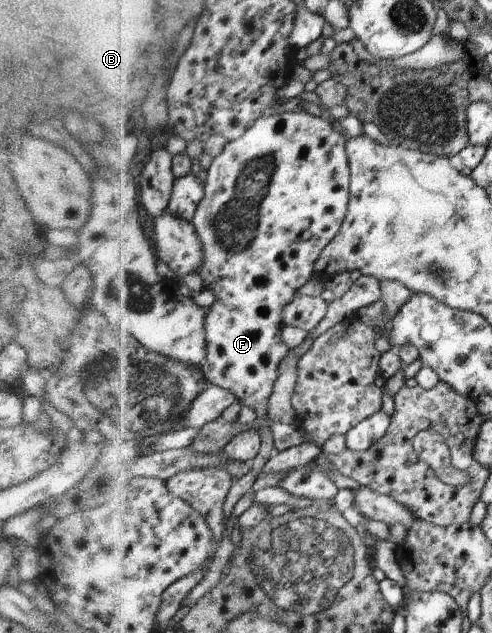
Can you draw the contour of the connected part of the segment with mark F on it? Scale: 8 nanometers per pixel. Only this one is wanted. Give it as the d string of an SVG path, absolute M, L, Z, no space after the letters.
M306 111L280 113L280 115L262 117L256 121L256 125L252 125L252 129L248 129L248 133L235 141L231 141L225 147L225 150L213 161L211 168L207 171L208 178L205 183L207 187L207 196L204 197L204 201L200 203L200 211L196 213L196 219L194 219L194 225L198 229L198 235L204 243L204 249L206 249L206 265L200 267L200 271L197 273L203 278L206 284L210 284L210 290L216 293L218 301L212 308L212 313L208 315L208 354L209 356L200 365L204 369L204 373L208 375L208 384L224 387L236 393L238 402L242 403L244 407L252 407L256 409L258 419L256 422L262 427L261 435L262 451L260 455L254 460L251 470L236 480L232 491L228 493L228 499L226 499L226 506L224 511L232 513L235 504L241 499L241 497L248 492L251 488L254 488L254 484L257 481L259 475L263 469L268 465L268 461L272 459L275 454L274 447L274 431L272 431L272 419L268 415L270 411L271 397L275 392L276 383L280 379L281 370L284 368L284 362L286 357L290 355L291 349L286 345L283 338L283 329L286 326L284 319L284 309L288 307L298 296L298 291L308 283L312 281L317 274L317 264L319 259L323 256L324 250L336 239L336 236L342 231L344 222L347 220L348 214L351 209L351 196L352 196L352 182L353 171L351 168L351 157L347 149L346 135L340 133L336 129L336 125L332 121L328 121L325 116L316 117L312 113Z

